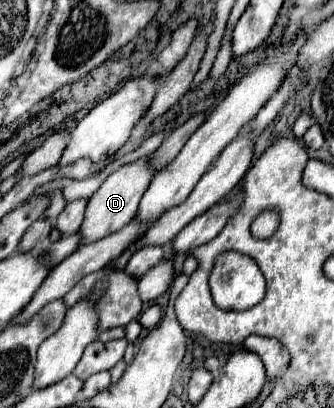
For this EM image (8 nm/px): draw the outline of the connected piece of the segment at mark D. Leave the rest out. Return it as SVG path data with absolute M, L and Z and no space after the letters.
M140 158L140 160L132 162L132 164L120 166L120 168L114 170L114 172L104 180L104 184L92 194L92 198L88 200L88 206L86 206L84 222L82 222L82 226L80 226L80 236L82 236L80 246L98 242L98 240L106 238L108 234L118 232L122 226L126 226L126 224L136 216L138 202L140 202L142 194L146 192L148 184L150 184L150 178L154 178L154 174L146 174L146 166L142 166L142 162L146 162L146 158Z

